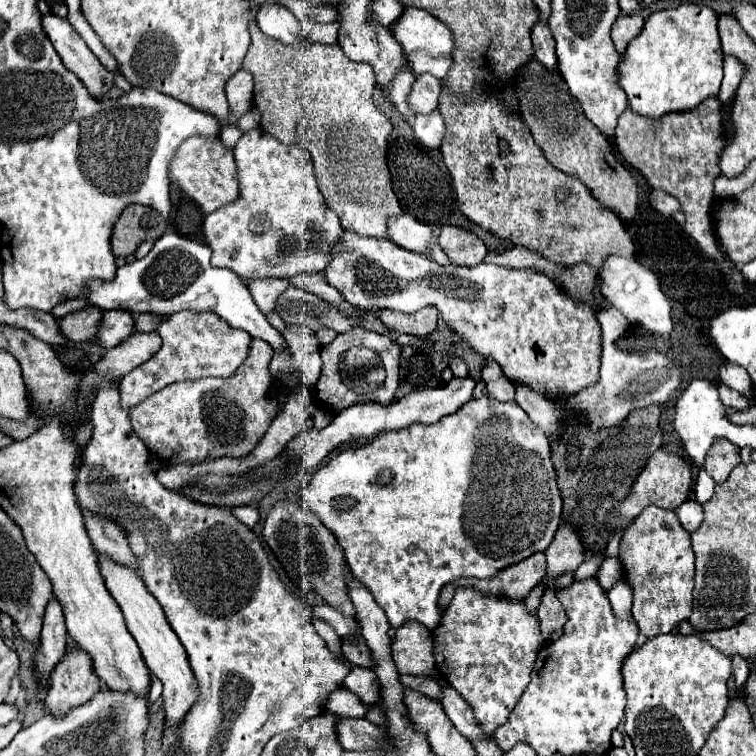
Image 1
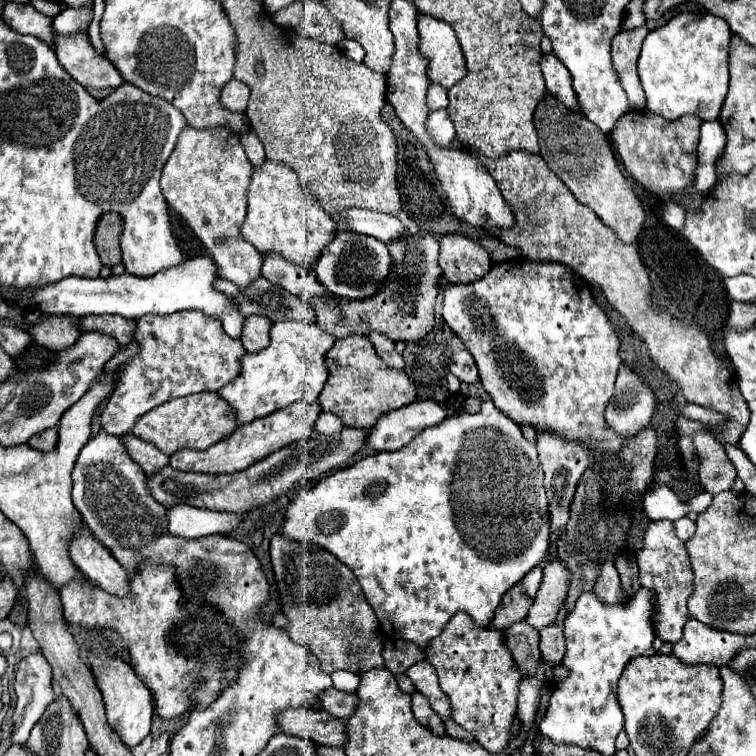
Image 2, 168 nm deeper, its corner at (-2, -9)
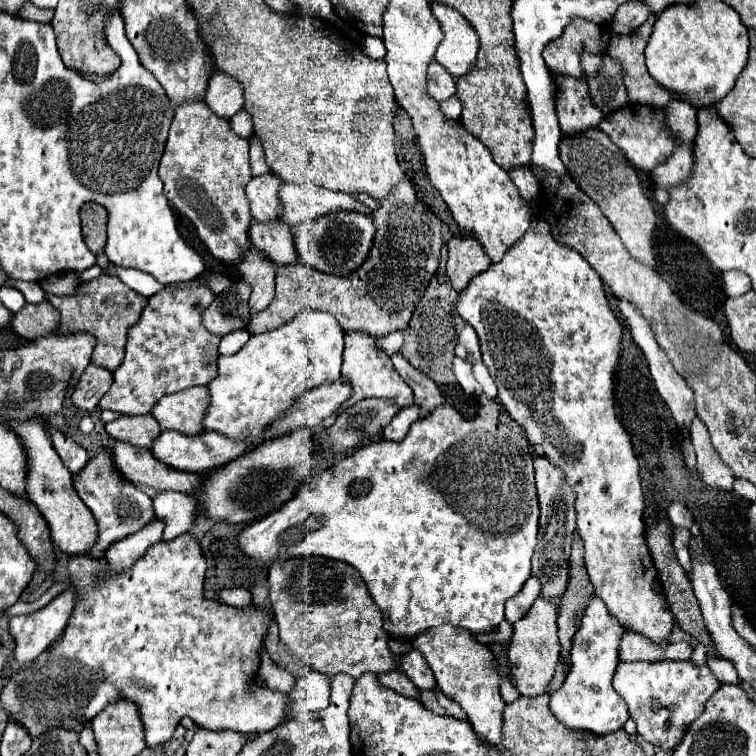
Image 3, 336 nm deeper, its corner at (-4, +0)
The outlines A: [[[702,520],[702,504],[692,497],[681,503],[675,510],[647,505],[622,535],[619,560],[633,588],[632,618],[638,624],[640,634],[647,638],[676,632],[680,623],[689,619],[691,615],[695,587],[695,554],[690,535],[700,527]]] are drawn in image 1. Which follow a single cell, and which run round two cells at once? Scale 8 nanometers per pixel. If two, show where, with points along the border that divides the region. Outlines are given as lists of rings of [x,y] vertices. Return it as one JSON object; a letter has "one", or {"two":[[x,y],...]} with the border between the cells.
{"A":{"two":[[675,510],[675,515],[680,525],[691,533]]}}

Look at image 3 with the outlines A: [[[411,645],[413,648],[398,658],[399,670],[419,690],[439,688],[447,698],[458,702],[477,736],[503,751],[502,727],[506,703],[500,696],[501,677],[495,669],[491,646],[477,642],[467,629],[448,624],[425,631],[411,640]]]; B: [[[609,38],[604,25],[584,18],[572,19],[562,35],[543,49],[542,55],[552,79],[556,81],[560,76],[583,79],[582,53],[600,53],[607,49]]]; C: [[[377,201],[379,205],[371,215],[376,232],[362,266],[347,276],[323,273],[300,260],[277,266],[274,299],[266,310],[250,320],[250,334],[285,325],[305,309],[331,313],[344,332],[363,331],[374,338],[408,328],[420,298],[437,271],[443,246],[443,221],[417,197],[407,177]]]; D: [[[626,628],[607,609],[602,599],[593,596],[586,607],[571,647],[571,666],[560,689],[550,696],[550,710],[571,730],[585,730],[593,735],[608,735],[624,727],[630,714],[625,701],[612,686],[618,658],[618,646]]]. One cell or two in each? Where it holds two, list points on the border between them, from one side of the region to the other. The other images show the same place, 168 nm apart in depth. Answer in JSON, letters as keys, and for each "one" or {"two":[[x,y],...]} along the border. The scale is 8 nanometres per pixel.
{"A":{"two":[[413,648],[422,655],[427,663],[433,673],[437,687]]},"B":"one","C":"one","D":"one"}

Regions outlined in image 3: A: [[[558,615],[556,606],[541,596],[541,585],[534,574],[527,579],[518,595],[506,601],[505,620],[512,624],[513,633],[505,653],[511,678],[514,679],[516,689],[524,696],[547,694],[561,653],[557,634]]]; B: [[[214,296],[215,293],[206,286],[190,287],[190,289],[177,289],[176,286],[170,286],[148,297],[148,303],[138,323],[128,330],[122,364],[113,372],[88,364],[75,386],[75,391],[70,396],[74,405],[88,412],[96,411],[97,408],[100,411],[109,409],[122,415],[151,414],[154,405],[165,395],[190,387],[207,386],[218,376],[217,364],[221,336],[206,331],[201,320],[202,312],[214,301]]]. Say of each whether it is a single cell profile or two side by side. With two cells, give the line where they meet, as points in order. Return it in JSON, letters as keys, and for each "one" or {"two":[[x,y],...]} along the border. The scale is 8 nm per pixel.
{"A":{"two":[[540,596],[532,603],[525,614],[512,624]]},"B":{"two":[[113,372],[112,382],[99,399],[97,407]]}}

